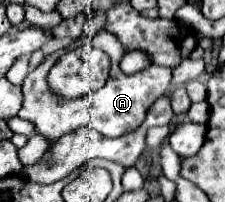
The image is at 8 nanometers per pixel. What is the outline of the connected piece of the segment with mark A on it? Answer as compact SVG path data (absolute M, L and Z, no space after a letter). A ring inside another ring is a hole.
M100 31L98 35L94 35L90 39L90 43L94 47L100 47L102 51L106 51L110 55L112 61L112 69L110 69L110 77L108 83L96 91L90 93L88 97L82 97L80 101L56 101L54 97L48 95L48 87L46 87L46 75L50 71L50 67L60 59L60 55L64 55L66 49L56 51L52 55L48 55L34 71L28 73L28 77L22 83L22 93L24 93L24 103L20 109L20 117L26 121L32 121L36 127L36 133L42 135L46 141L56 141L66 133L72 133L84 125L94 127L98 133L102 133L104 137L120 137L124 133L130 133L134 129L138 129L142 125L142 121L146 119L148 109L154 105L154 101L164 95L172 83L172 69L168 67L158 67L158 65L150 65L148 69L142 69L134 75L124 75L118 67L120 57L124 55L124 47L116 41L116 37L108 31Z

